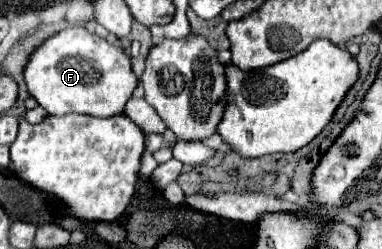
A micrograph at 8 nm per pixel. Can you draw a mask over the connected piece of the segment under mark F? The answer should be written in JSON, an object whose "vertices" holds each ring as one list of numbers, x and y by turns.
{"vertices":[[69,26,39,44,27,58,23,80,29,96,35,98,47,114,55,116,89,114,95,118,109,118,121,114,137,86,131,60,123,48,81,26]]}

